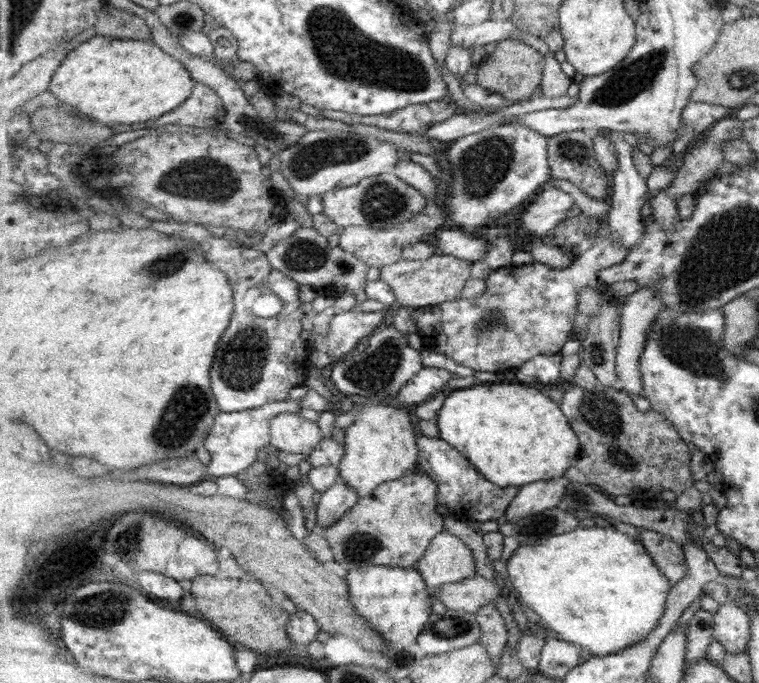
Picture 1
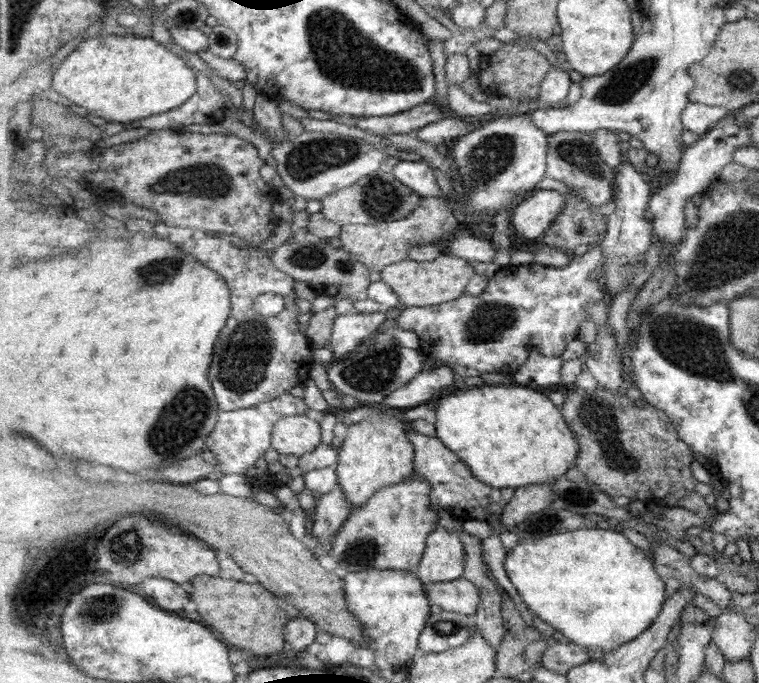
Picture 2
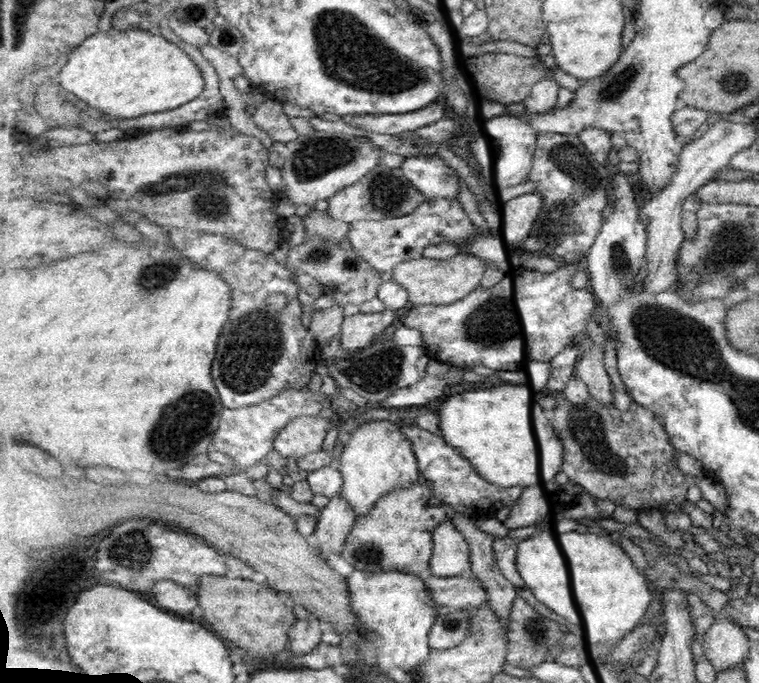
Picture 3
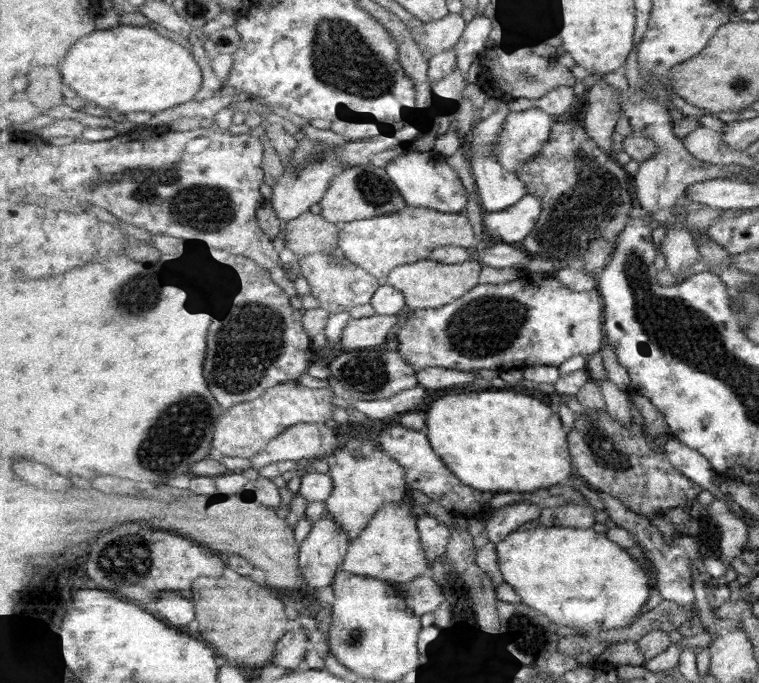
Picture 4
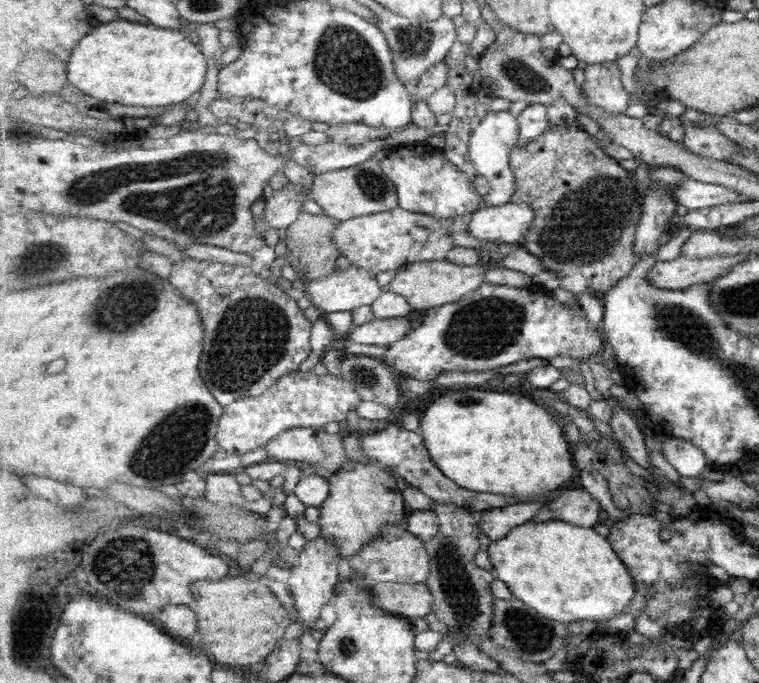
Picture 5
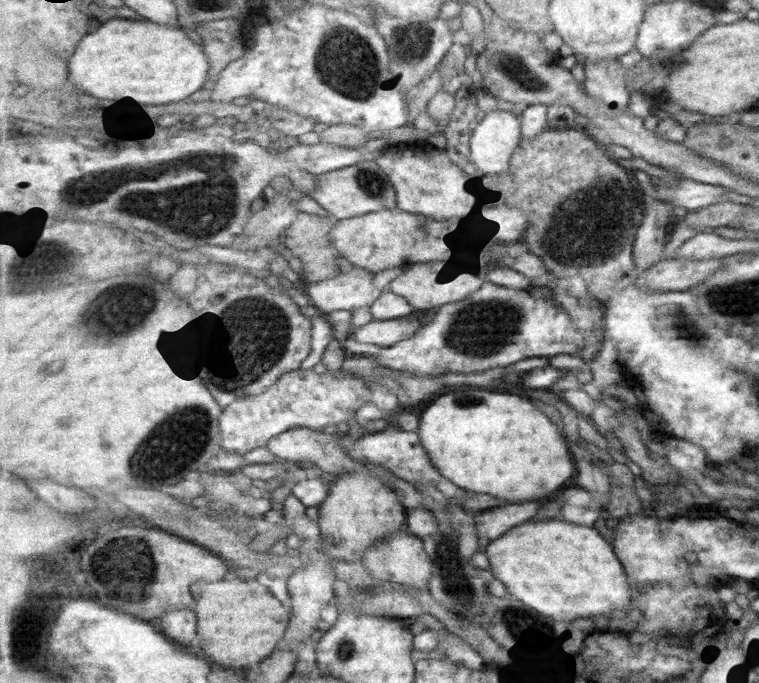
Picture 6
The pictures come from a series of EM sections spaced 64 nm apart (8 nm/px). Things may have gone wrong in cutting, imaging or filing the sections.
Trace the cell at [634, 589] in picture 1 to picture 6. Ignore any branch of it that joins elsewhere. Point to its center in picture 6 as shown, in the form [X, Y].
[569, 571]

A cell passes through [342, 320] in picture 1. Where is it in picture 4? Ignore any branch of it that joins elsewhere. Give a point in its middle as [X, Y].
[371, 333]

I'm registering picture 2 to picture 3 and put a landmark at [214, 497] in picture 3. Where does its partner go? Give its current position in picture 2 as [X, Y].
[209, 498]

